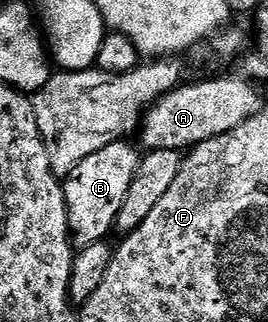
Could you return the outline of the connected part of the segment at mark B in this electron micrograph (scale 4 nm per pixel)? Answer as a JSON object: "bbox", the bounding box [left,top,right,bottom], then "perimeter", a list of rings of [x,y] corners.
{"bbox":[65,141,140,248],"perimeter":[[[130,141],[104,145],[104,149],[92,153],[92,157],[84,157],[84,161],[80,161],[80,165],[76,165],[76,169],[65,176],[68,225],[75,248],[101,243],[107,238],[106,234],[114,231],[114,222],[120,213],[120,207],[124,205],[124,197],[128,197],[128,187],[136,177],[140,151],[135,147]]]}

